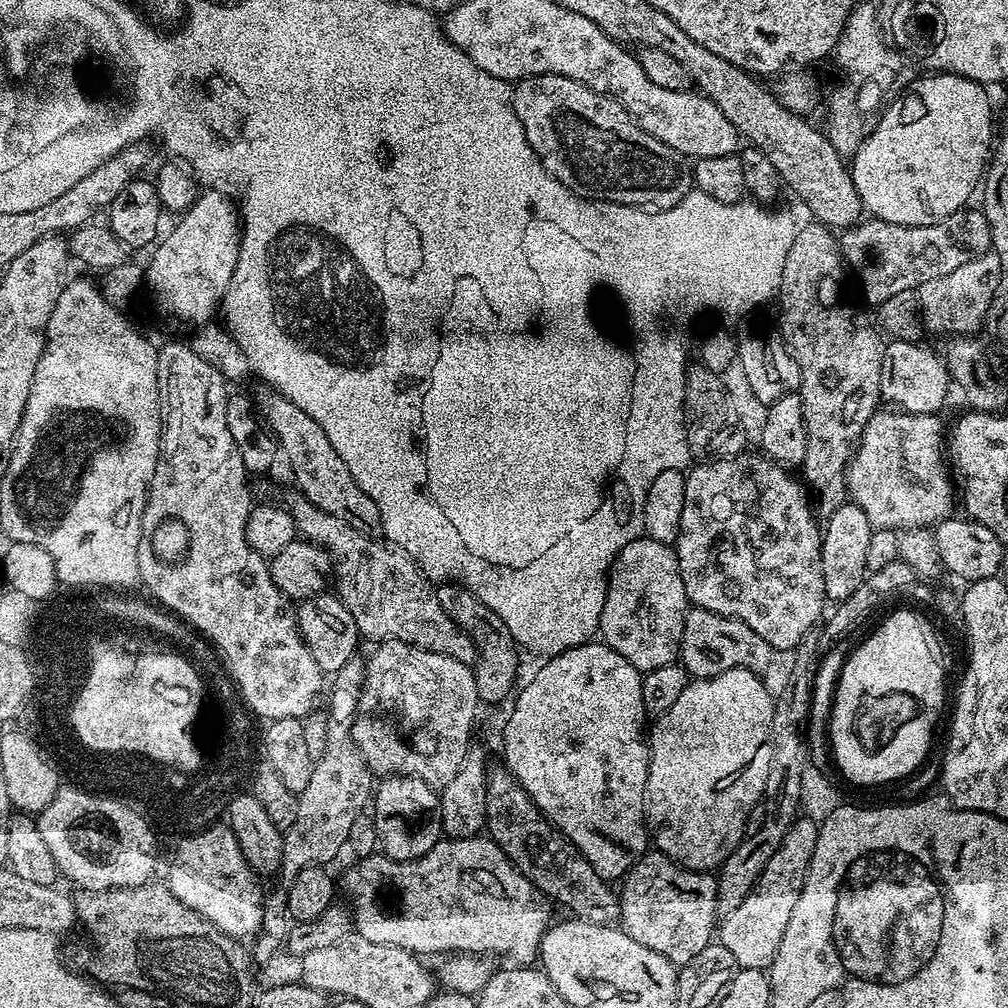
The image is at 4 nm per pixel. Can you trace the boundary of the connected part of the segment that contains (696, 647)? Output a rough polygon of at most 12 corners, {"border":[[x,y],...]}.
{"border":[[689,607],[679,663],[708,680],[757,674],[774,650],[746,622]]}

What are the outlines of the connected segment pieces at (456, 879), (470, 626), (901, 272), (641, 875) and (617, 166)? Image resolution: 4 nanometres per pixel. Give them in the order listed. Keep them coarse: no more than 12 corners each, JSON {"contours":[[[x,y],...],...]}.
{"contours":[[[491,838],[357,859],[355,935],[528,966],[553,905]],[[463,584],[436,588],[442,610],[474,642],[481,701],[517,687],[518,645]],[[965,206],[933,224],[864,218],[839,233],[879,306],[992,247]],[[659,850],[619,885],[619,927],[671,964],[718,928],[716,876]],[[527,76],[512,111],[585,202],[659,210],[689,161],[617,100]]]}

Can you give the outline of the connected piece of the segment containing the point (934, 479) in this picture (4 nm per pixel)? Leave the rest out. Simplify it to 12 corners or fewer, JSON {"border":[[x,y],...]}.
{"border":[[877,410],[846,492],[873,529],[932,528],[958,488],[939,415]]}

